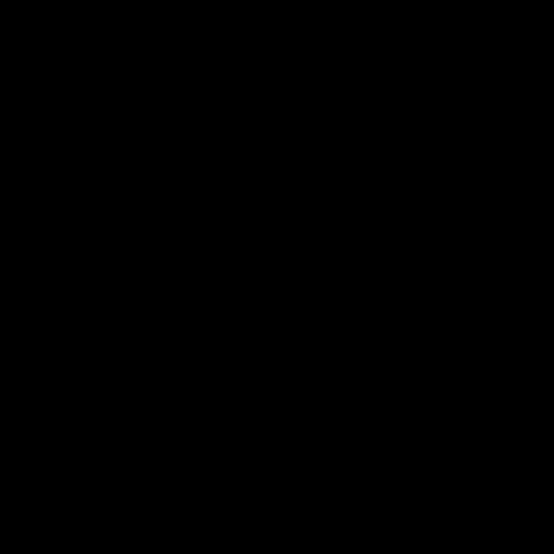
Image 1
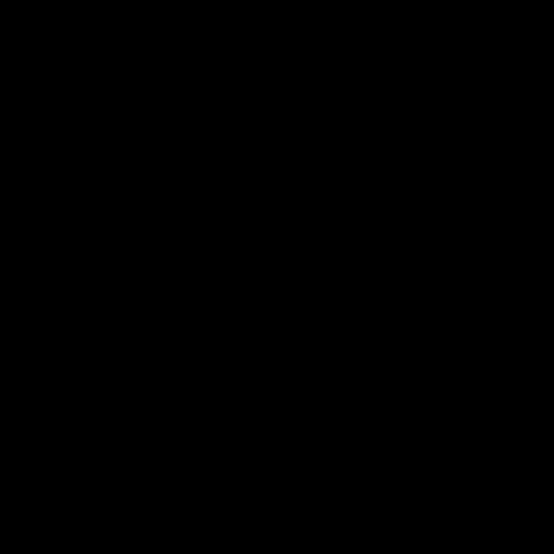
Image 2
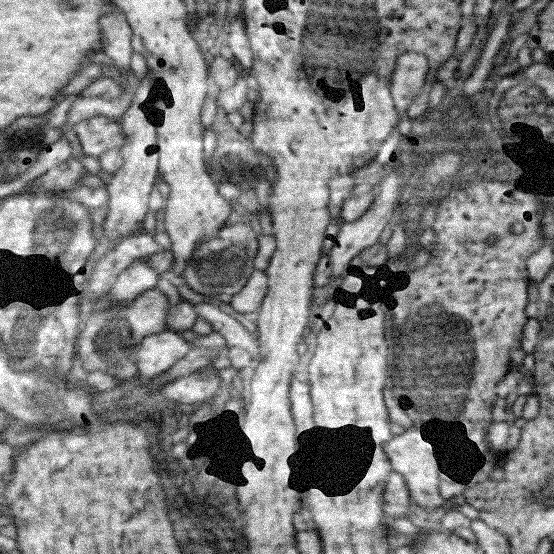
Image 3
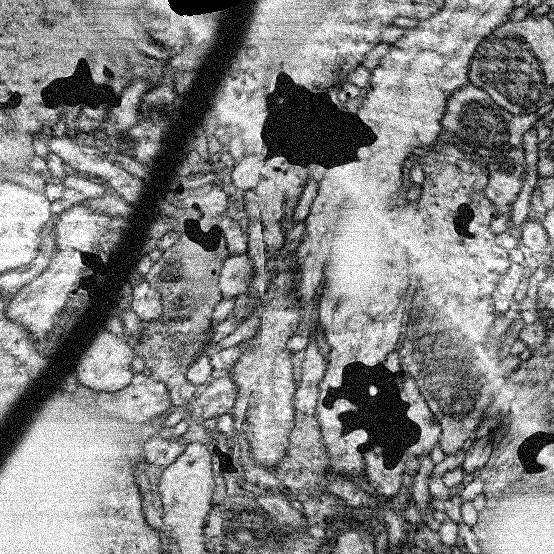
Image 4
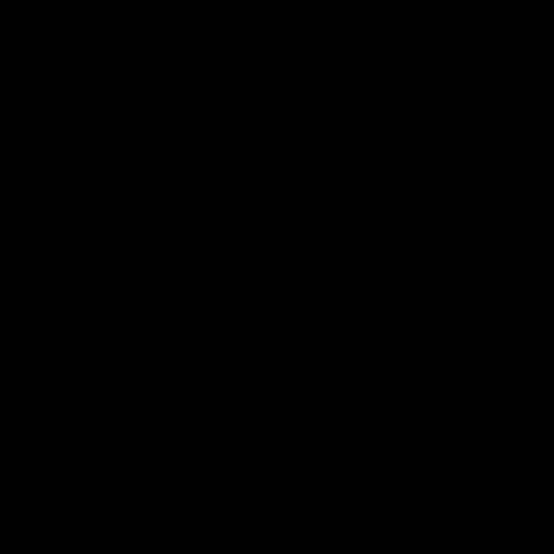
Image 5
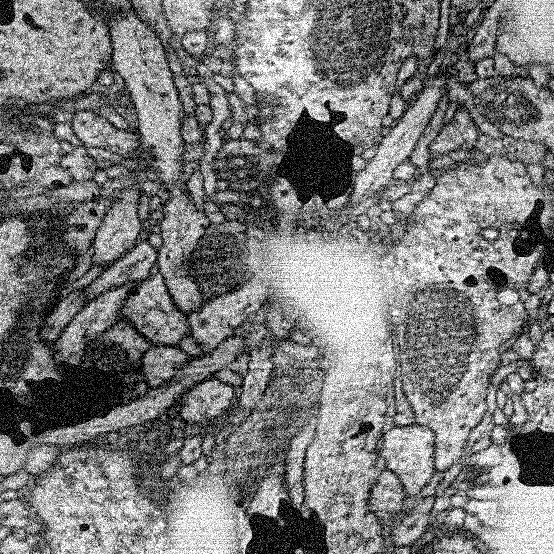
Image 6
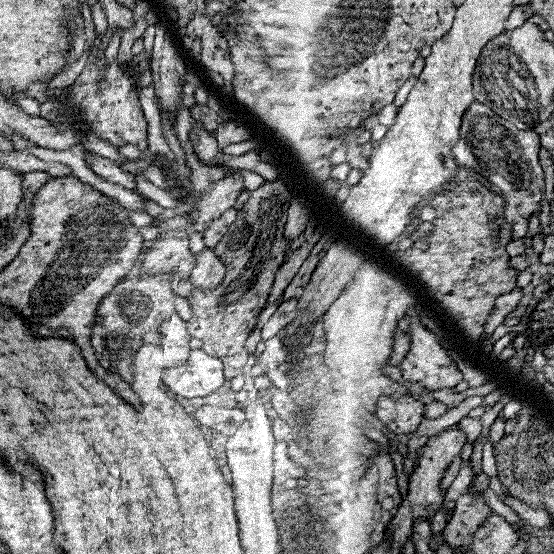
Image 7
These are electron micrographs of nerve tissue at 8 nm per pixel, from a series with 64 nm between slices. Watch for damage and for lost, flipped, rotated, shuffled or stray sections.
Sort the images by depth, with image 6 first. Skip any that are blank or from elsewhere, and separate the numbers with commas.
6, 3, 4, 7

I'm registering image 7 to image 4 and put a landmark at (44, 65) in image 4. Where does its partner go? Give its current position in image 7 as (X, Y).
(44, 52)

